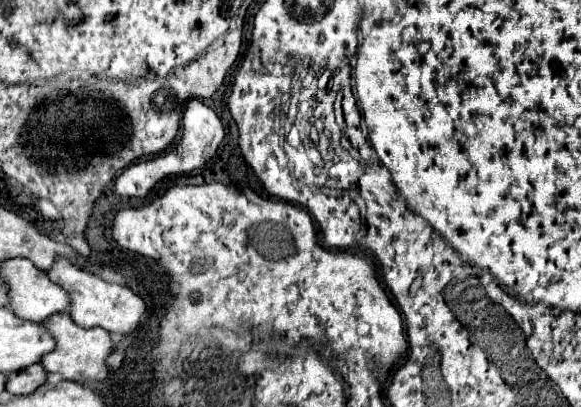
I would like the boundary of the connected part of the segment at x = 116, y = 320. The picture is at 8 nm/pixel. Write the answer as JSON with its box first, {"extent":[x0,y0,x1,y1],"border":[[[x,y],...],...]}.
{"extent":[47,259,147,333],"border":[[[55,259],[55,265],[51,265],[51,269],[47,271],[47,277],[67,291],[69,303],[71,303],[69,315],[79,327],[89,329],[97,325],[113,333],[131,333],[137,329],[137,325],[147,313],[143,299],[137,297],[133,291],[129,291],[129,287],[103,281],[101,277],[73,265],[67,259]]]}

